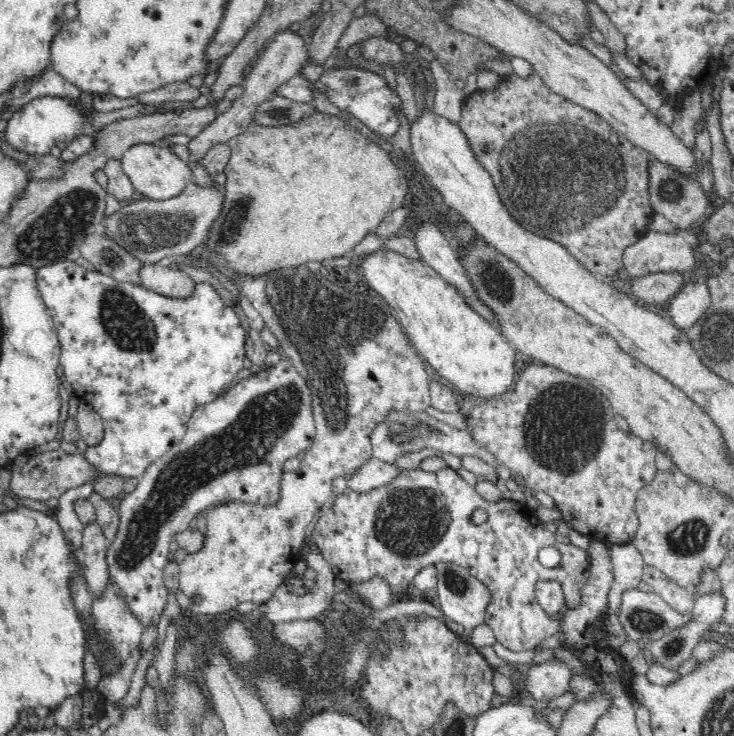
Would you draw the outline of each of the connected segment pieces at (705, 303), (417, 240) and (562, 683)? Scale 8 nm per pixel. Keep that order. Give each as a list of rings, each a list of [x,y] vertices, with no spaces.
[[[699,280],[695,283],[687,283],[677,296],[670,299],[670,306],[665,317],[685,332],[692,324],[699,322],[710,304],[711,294],[704,282]]]
[[[426,220],[420,226],[416,226],[414,232],[414,244],[423,261],[436,270],[444,280],[452,287],[456,287],[464,297],[467,304],[490,323],[496,323],[494,313],[490,307],[486,307],[479,299],[474,287],[471,286],[466,271],[461,265],[456,252],[452,250],[450,242],[444,238],[439,230],[439,224],[434,220]]]
[[[559,659],[529,666],[525,668],[525,673],[527,678],[520,690],[524,690],[527,697],[538,701],[550,701],[565,694],[573,676],[571,668]]]

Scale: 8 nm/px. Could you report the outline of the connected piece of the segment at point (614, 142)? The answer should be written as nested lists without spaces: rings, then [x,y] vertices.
[[[516,73],[506,75],[500,78],[496,90],[475,89],[464,100],[461,108],[461,118],[457,122],[462,134],[466,135],[476,159],[484,165],[484,169],[491,174],[495,181],[496,191],[500,194],[500,200],[503,201],[504,208],[511,213],[512,219],[524,227],[526,231],[531,230],[542,236],[544,239],[552,240],[561,246],[564,246],[572,256],[576,257],[590,272],[597,274],[602,279],[612,281],[614,274],[624,270],[622,265],[622,256],[624,250],[629,245],[635,244],[644,234],[649,232],[648,222],[654,216],[654,199],[650,197],[649,192],[649,152],[630,143],[620,131],[614,130],[612,124],[605,122],[596,112],[589,111],[588,108],[581,107],[570,99],[564,98],[551,88],[540,78],[538,73],[532,73],[528,78],[522,78]]]

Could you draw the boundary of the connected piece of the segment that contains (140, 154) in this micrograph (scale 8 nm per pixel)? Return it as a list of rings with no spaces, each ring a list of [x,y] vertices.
[[[138,143],[122,154],[120,163],[124,173],[132,182],[137,197],[151,200],[172,199],[181,194],[188,184],[194,182],[189,164],[169,147],[155,146],[153,143]]]

